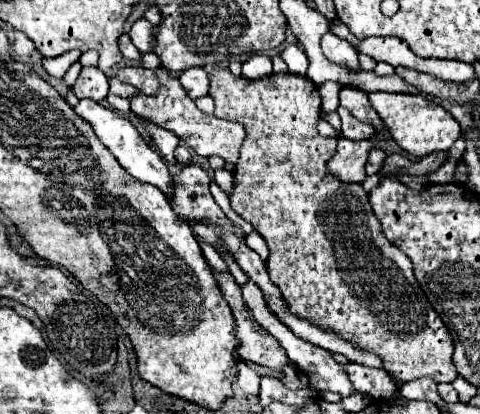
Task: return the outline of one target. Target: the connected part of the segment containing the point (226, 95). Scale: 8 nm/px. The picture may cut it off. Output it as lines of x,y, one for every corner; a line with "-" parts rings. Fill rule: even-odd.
216,67
210,75
210,89
208,95
214,99
216,109
214,115
218,119
228,119
228,121
238,121
244,129
246,129
246,139
240,147
240,161
236,165
234,171
234,179
236,179
236,187
230,195
230,205
232,209
246,219
248,223
252,223
252,227
266,239
268,249
270,249
270,257
266,261
270,279
274,285
278,285
282,289
282,295
286,297
286,303
290,305
290,311
298,317
306,317
308,321
314,321
318,327
326,327
336,331
338,335
342,335
346,341
356,343
360,349
368,349
372,353
378,353
384,359
384,369
390,371
392,377
402,379
402,381
414,381
414,379
422,379
422,377
430,377
436,383
452,383
458,377
458,371
454,369
452,363
452,351
454,345
450,341
450,333
446,329
446,325
442,323
442,319
438,317
438,313
432,309
432,305
428,303
428,297
424,295
422,287
418,285
414,273
412,273
412,261
396,247
392,245
384,233
382,233
382,225
376,219
370,203
368,203
368,193
364,191
364,187
360,183
342,183
340,179
336,179
334,175
330,175
328,171
328,161
334,157
336,153
336,139
332,137
322,137
316,129
318,117
320,117
320,93
316,89
316,85
302,75
292,75
292,73
284,73
284,75
266,75
260,79
246,79
246,77
236,77
230,73
230,69
222,69

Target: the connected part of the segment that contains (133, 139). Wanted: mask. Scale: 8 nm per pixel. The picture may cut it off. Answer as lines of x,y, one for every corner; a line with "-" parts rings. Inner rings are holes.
82,99
82,101
74,107
74,111
76,111
82,119
86,119
86,121
92,125
94,133
98,135
98,139
110,149
110,153
118,159
118,163
120,163
132,177
136,177
136,179
142,181
142,183
150,183
150,185
158,187
166,197
170,197
170,193
172,193
172,175
168,173
168,167
166,167
164,159
162,159
156,151
152,151
152,149
146,145
146,141
138,135
136,127
134,127
128,119
120,117
120,113
112,111
110,107
104,107
104,105
100,105
100,103
96,103
96,101
90,101
90,99

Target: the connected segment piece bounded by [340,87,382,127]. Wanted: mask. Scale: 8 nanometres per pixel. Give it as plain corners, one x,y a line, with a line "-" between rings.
342,87
340,105
346,107
356,119
370,123
374,127
382,127
382,119
372,109
372,105
368,101
368,93
362,93
360,89
354,89
354,87

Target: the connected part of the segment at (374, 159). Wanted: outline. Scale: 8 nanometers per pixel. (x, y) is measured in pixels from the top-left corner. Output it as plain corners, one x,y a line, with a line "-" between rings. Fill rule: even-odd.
372,149
370,157
368,157
368,163
366,163
366,175
378,173
384,165
384,159
386,159
386,153
382,149

